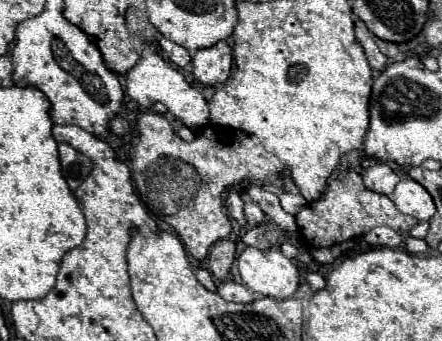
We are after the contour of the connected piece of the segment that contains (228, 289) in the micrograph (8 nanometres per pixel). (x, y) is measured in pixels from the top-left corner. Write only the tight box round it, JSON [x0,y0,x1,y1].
[219,282,255,304]

